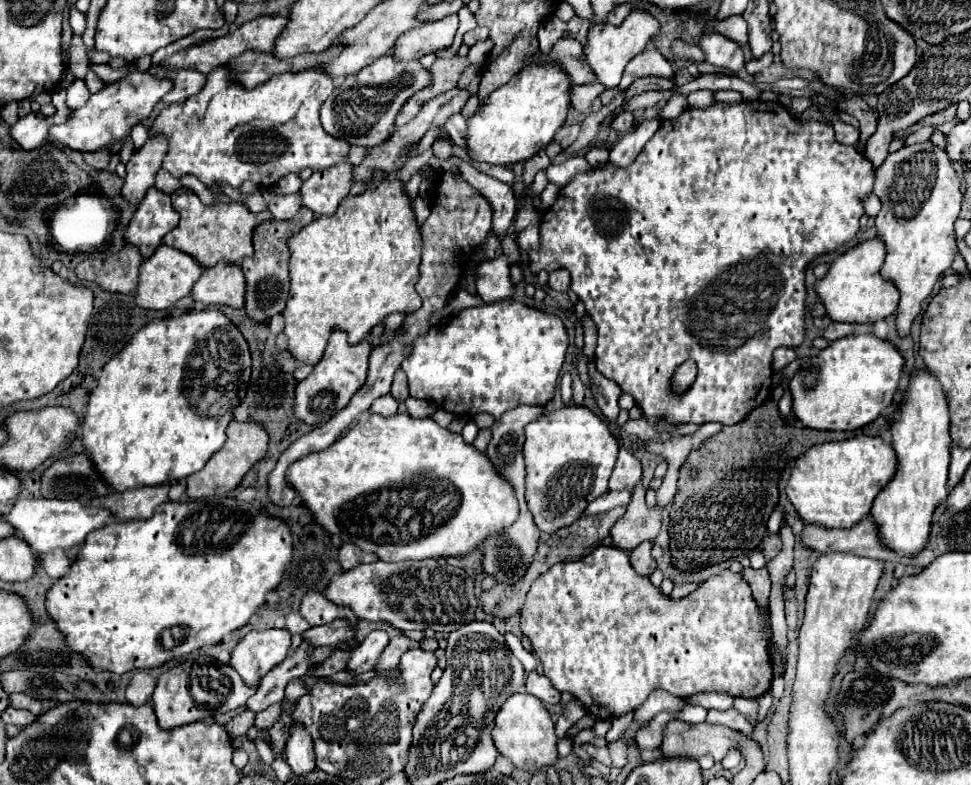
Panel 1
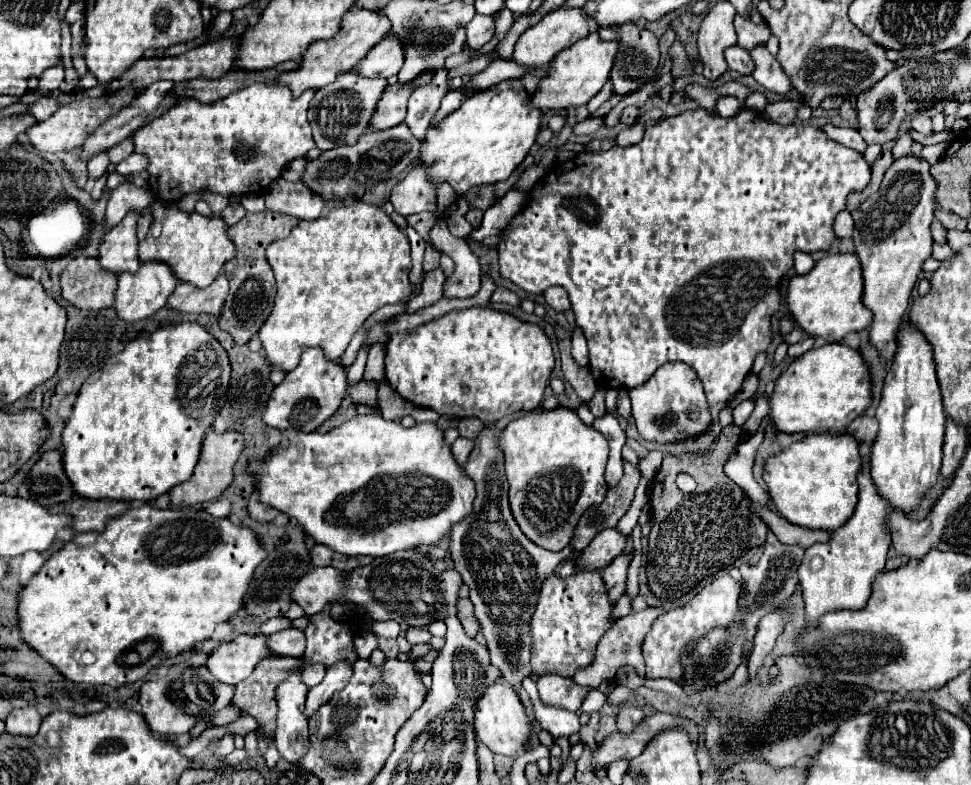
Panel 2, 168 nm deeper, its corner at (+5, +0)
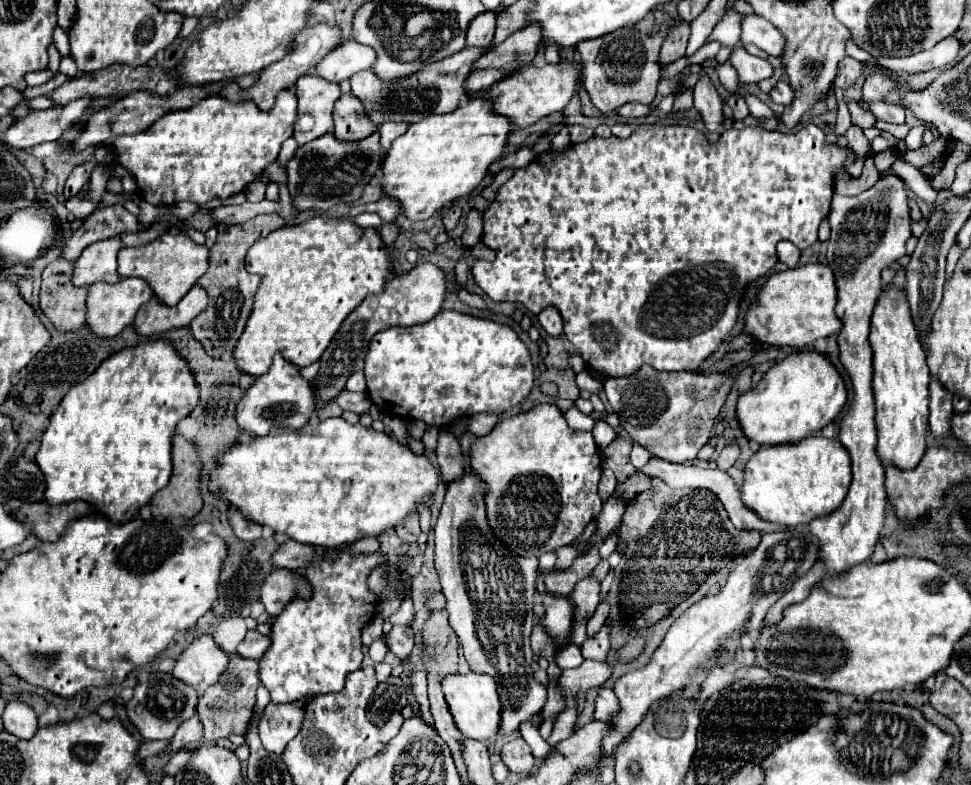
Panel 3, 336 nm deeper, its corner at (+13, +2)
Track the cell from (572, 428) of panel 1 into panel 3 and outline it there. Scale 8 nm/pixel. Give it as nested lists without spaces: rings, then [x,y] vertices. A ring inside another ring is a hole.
[[[536,404],[530,412],[520,412],[516,416],[510,416],[502,422],[498,422],[486,436],[480,436],[474,444],[472,444],[472,458],[470,458],[470,468],[476,470],[482,480],[488,484],[488,494],[486,494],[486,512],[488,512],[488,520],[490,520],[490,526],[494,530],[494,534],[506,544],[512,548],[514,554],[518,556],[536,556],[540,558],[542,554],[550,552],[550,550],[556,550],[560,546],[568,546],[572,544],[574,538],[578,538],[582,534],[582,530],[586,528],[586,524],[596,518],[602,510],[602,502],[600,502],[600,496],[598,496],[598,480],[600,480],[600,474],[602,474],[602,460],[600,460],[600,450],[598,446],[594,444],[594,438],[592,438],[592,432],[574,432],[568,428],[566,424],[566,418],[564,414],[558,410],[556,404]]]

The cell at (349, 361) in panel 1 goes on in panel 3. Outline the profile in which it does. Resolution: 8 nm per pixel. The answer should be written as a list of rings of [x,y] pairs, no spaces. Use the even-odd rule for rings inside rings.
[[[282,354],[274,356],[270,370],[256,378],[254,386],[246,390],[244,398],[236,406],[238,426],[256,436],[266,436],[274,428],[302,430],[312,414],[314,414],[314,390],[310,390],[310,382],[302,378],[300,368],[294,366],[292,362],[286,362]]]

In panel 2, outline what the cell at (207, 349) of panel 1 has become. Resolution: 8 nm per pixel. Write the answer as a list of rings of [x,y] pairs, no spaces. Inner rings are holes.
[[[182,322],[182,324],[176,324],[176,326],[164,326],[164,328],[158,328],[156,332],[148,334],[148,336],[142,336],[142,338],[136,338],[132,340],[120,354],[116,354],[112,358],[112,362],[106,362],[100,370],[92,372],[86,382],[82,384],[80,392],[78,392],[78,398],[76,398],[76,404],[74,404],[74,410],[62,430],[62,466],[64,466],[64,472],[68,476],[68,480],[72,482],[72,488],[74,492],[80,496],[80,498],[88,498],[88,500],[102,500],[102,498],[110,498],[110,500],[126,500],[126,502],[132,502],[132,500],[142,500],[142,502],[152,502],[156,500],[158,496],[166,494],[170,488],[174,488],[176,484],[182,484],[186,482],[192,472],[194,472],[194,464],[198,462],[198,456],[200,456],[200,446],[202,446],[202,436],[204,432],[210,428],[212,420],[216,418],[220,406],[226,402],[226,390],[228,390],[228,384],[230,384],[230,362],[228,362],[228,356],[226,352],[220,348],[220,344],[202,328],[198,326],[196,322]]]

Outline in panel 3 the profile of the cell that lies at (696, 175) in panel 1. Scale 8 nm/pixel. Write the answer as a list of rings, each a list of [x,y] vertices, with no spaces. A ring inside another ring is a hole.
[[[816,124],[802,126],[796,134],[768,132],[760,126],[748,126],[744,130],[724,130],[716,144],[710,144],[706,136],[692,126],[652,126],[638,128],[628,138],[596,138],[582,144],[570,144],[566,150],[548,150],[536,156],[528,166],[514,172],[514,176],[500,186],[496,200],[484,212],[484,232],[482,242],[496,250],[496,260],[476,260],[472,264],[472,274],[478,286],[496,302],[522,302],[530,312],[538,314],[546,306],[556,306],[564,320],[564,334],[576,346],[578,354],[584,358],[586,366],[604,378],[622,378],[634,374],[640,366],[648,364],[656,370],[688,370],[700,372],[702,362],[712,356],[720,344],[724,344],[740,314],[740,302],[744,290],[750,282],[770,272],[776,262],[776,244],[780,240],[790,240],[800,250],[810,248],[818,240],[818,224],[830,212],[830,202],[836,194],[836,176],[846,170],[846,162],[854,164],[856,154],[850,146],[838,146],[826,142],[826,132]],[[666,282],[674,284],[674,296],[668,296]]]

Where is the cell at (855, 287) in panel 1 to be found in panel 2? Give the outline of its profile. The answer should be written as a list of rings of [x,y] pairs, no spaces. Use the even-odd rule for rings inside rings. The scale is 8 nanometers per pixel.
[[[854,254],[826,256],[818,260],[808,274],[796,274],[788,284],[786,304],[792,320],[804,334],[812,338],[824,338],[826,342],[840,342],[848,332],[860,332],[870,326],[870,310],[862,306],[862,270]]]

